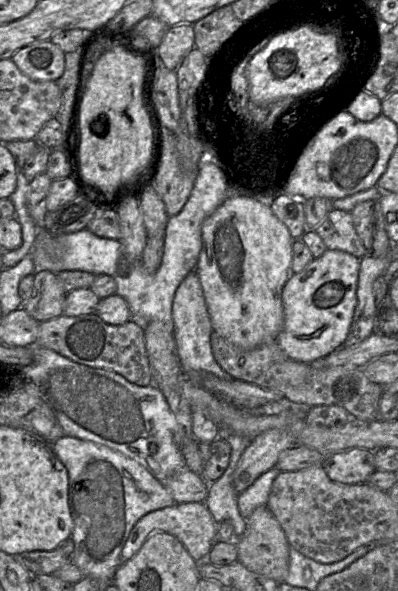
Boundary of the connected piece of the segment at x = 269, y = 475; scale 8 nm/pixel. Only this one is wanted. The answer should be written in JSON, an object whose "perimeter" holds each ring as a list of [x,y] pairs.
{"perimeter":[[[273,467],[260,475],[254,483],[242,491],[237,497],[237,505],[241,515],[247,519],[260,506],[267,505],[271,487],[280,473],[280,469]]]}

